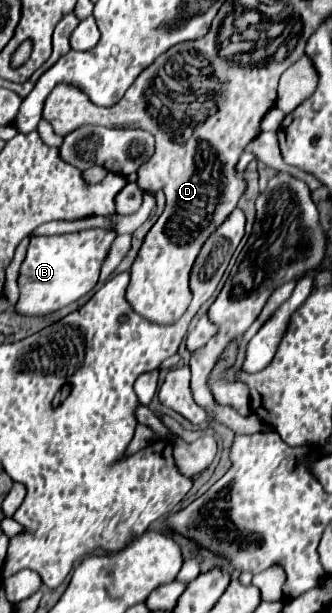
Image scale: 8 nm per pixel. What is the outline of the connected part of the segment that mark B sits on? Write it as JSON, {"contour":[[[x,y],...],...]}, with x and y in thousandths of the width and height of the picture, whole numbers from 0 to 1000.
{"contour":[[[265,372],[181,385],[90,385],[84,414],[54,450],[60,486],[48,493],[48,509],[72,515],[133,515],[265,480],[295,460],[307,427],[343,388],[349,378],[319,372]]]}

